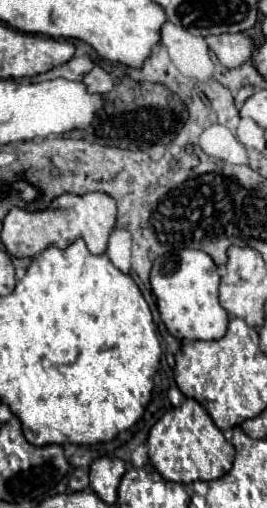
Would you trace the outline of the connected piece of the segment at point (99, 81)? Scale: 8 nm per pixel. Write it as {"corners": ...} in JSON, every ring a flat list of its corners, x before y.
{"corners":[[93,67,85,77,83,83,87,87,89,93,99,93,99,95,107,95,113,89,113,79,101,69,101,67]]}

